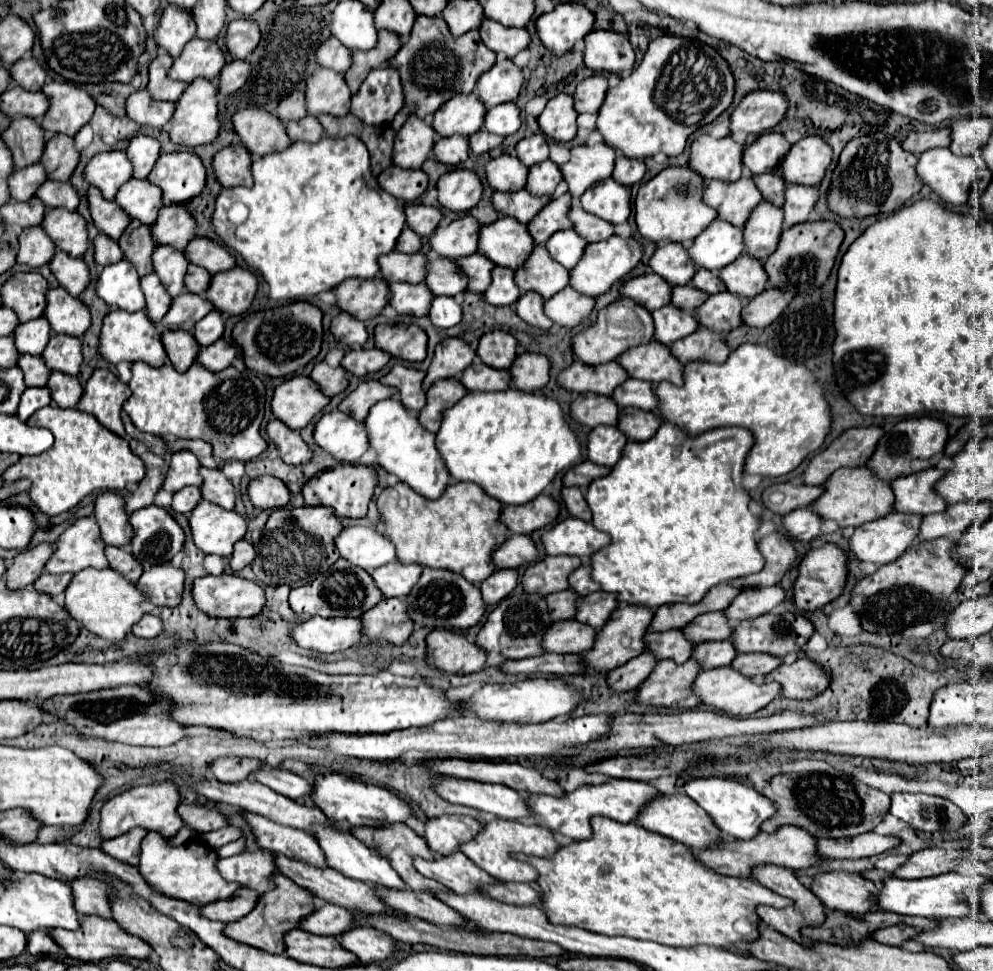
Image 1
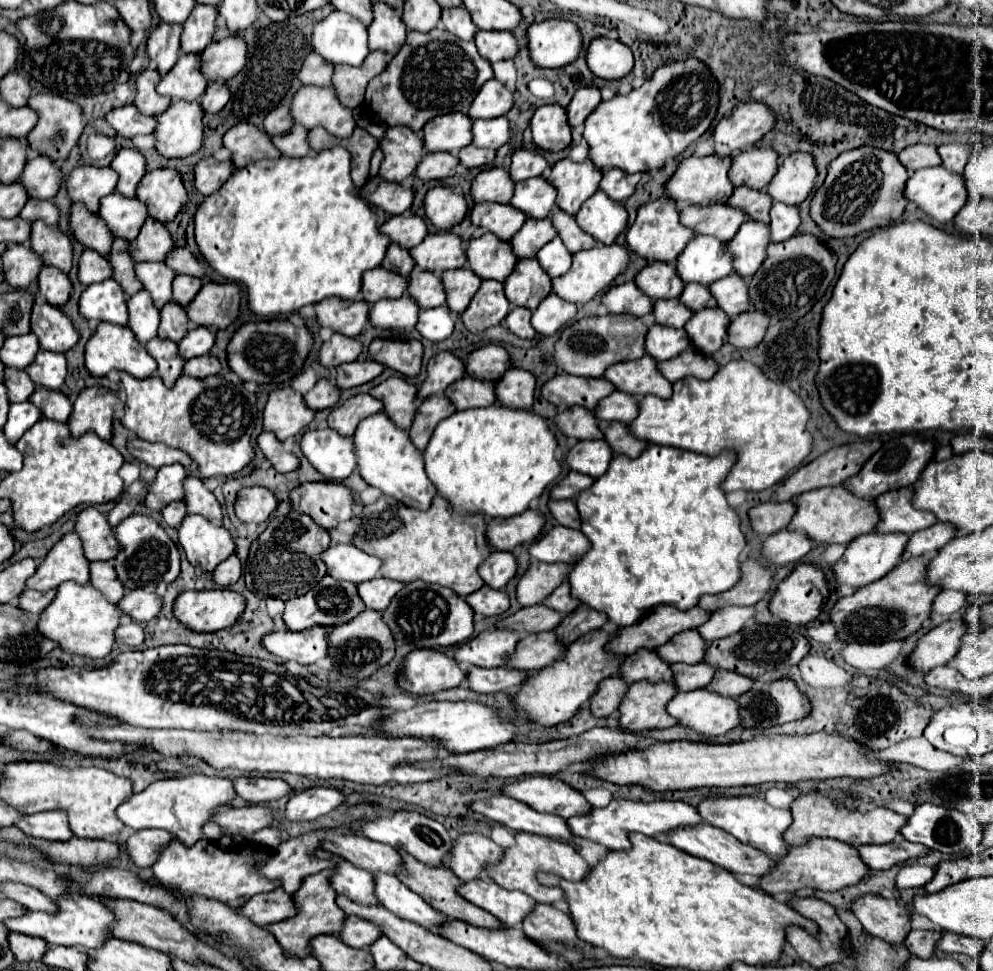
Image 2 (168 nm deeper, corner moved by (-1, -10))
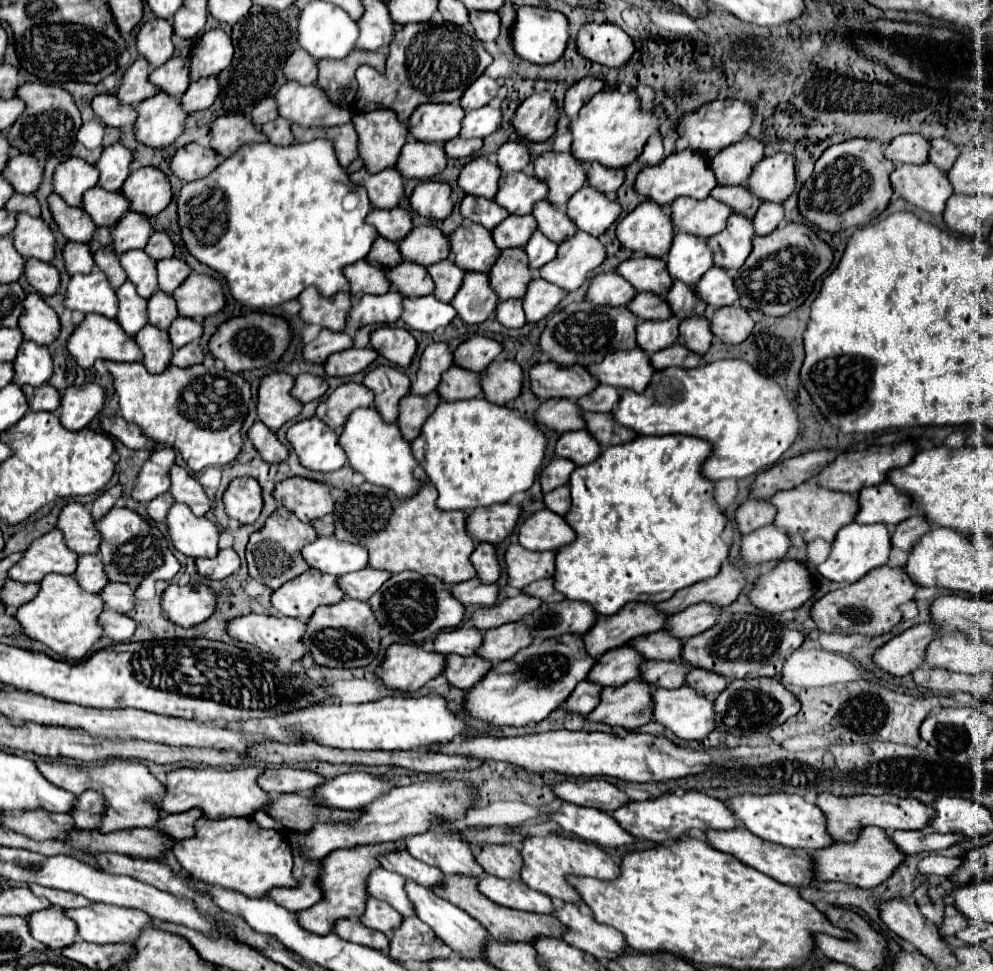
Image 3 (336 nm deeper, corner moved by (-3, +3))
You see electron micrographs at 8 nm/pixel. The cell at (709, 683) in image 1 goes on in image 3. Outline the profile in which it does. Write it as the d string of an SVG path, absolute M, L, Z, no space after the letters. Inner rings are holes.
M685 685L673 691L657 687L651 701L653 721L667 727L679 739L705 739L715 729L713 701L697 695Z

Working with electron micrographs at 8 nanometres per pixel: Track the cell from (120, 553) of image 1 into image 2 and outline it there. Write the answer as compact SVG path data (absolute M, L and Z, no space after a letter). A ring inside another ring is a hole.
M91 562L91 584L99 588L111 602L119 602L127 592L111 562Z

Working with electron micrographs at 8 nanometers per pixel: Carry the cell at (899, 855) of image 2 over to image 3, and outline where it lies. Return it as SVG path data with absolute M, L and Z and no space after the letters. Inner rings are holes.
M929 827L919 831L893 831L891 835L893 843L905 853L905 855L917 855L923 851L941 851L947 849L959 841L963 841L963 835L941 835L933 833Z

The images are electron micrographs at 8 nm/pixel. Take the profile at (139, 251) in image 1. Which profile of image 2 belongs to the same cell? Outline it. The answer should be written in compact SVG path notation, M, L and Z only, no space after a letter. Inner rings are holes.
M117 238L113 242L113 250L109 254L109 262L113 266L113 278L119 282L123 292L127 292L127 296L133 296L139 290L143 290L143 284L139 282L139 278L135 274L135 260L131 258L127 240Z

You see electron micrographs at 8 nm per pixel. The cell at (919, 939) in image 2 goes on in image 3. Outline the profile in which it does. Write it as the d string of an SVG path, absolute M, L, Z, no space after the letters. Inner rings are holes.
M949 901L945 907L945 923L943 923L943 935L955 935L969 927L969 919L965 915L959 915L957 907Z

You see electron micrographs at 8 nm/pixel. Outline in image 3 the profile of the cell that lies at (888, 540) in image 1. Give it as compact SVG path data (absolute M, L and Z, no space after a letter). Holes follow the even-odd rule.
M849 523L837 531L835 541L831 543L831 553L827 561L817 565L819 575L833 583L855 583L863 575L867 575L871 569L883 567L887 563L891 551L891 539L889 539L889 527L887 525L859 525Z

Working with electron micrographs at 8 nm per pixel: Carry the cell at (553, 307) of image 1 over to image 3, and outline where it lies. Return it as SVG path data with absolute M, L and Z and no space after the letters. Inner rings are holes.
M533 279L533 283L527 285L525 297L523 297L523 309L527 321L535 323L543 317L547 317L557 303L565 297L565 291L545 279Z

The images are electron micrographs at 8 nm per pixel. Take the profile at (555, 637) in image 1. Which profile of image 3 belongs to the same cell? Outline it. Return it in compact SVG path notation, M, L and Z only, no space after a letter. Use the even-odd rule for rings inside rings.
M505 623L497 629L487 629L483 633L483 643L477 647L475 655L483 657L489 663L501 663L511 659L519 649L529 647L531 635L523 623Z

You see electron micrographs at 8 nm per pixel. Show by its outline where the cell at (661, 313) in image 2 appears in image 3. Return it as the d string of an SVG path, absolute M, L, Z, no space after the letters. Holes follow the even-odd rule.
M637 293L635 299L631 299L631 303L627 305L627 309L637 319L643 319L643 321L661 321L661 319L669 319L671 317L669 305L659 295Z

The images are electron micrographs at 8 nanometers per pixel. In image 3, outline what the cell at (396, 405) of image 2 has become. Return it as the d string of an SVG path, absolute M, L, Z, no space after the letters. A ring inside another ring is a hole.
M377 367L369 371L363 379L369 391L373 391L373 407L385 419L385 423L395 423L399 415L399 399L409 393L409 377L395 367Z

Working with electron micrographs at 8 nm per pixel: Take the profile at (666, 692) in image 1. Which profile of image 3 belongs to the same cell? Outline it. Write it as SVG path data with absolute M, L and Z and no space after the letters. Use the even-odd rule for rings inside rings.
M629 681L623 687L605 687L599 705L587 715L589 721L637 731L651 721L651 691L643 681Z

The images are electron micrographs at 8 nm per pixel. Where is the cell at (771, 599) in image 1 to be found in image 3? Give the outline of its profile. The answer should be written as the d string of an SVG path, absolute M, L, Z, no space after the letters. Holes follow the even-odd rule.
M699 603L699 605L687 607L687 609L681 611L681 613L671 615L671 617L667 619L665 631L667 631L669 635L673 635L675 639L685 641L685 639L695 637L695 635L703 633L705 629L713 627L719 613L721 613L721 607L713 607L713 605Z

